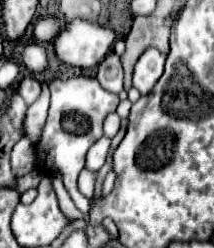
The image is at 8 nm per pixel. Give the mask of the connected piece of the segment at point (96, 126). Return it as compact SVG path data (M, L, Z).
M85 75L69 79L53 79L49 83L49 89L51 89L51 107L39 143L35 145L37 167L41 169L41 173L59 171L75 207L79 211L89 211L89 199L77 189L77 177L79 171L85 167L85 155L89 147L103 137L103 121L109 113L117 109L119 97L105 91L97 79Z

